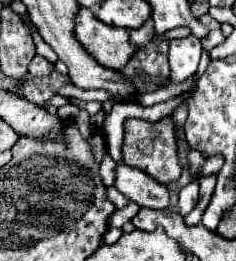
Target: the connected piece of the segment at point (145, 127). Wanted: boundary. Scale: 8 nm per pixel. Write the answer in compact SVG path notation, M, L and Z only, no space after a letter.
M131 118L125 124L125 142L123 142L123 162L131 168L139 168L145 174L153 176L161 184L171 184L179 180L181 176L181 162L177 152L177 140L175 140L175 126L169 118L163 118L155 124Z

